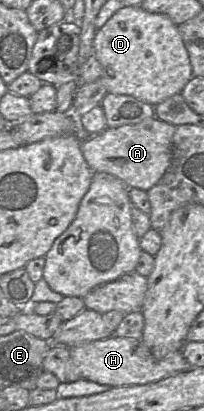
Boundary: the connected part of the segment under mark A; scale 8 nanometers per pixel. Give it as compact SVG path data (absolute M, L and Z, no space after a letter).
M157 117L137 124L107 128L81 142L83 156L94 172L105 172L121 179L128 187L144 191L154 187L172 161L172 138L176 126Z

